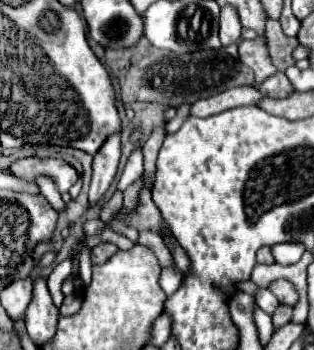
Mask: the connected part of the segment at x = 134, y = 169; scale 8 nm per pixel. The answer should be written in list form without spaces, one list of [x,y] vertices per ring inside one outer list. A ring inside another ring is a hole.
[[[138,147],[138,149],[130,155],[130,159],[128,159],[124,171],[122,171],[122,177],[120,177],[118,185],[116,185],[116,189],[118,189],[118,191],[124,191],[128,185],[132,185],[132,181],[134,181],[136,177],[142,177],[142,171],[144,171],[144,169],[142,169],[142,149]]]

